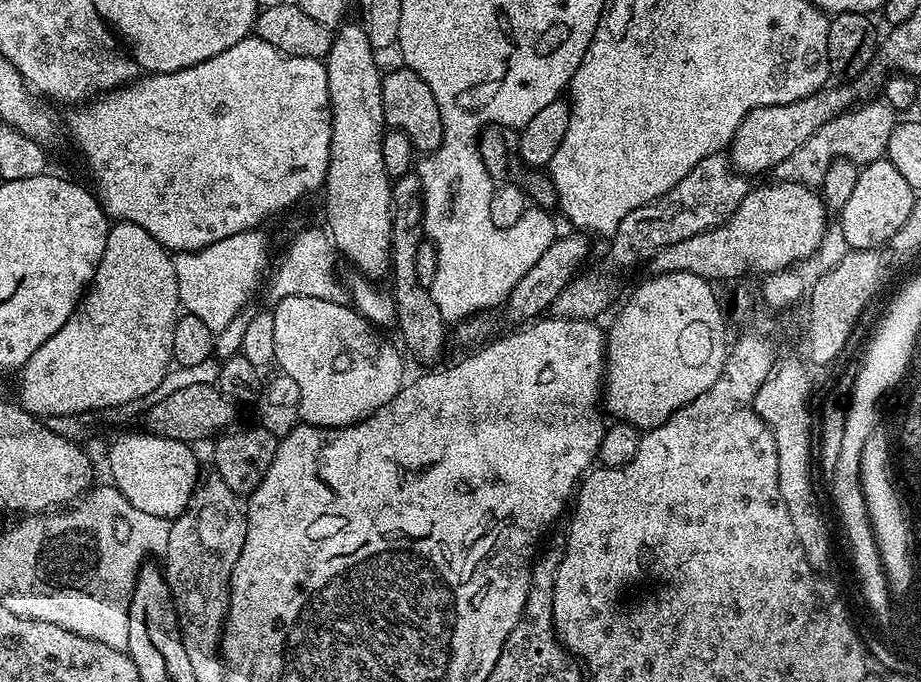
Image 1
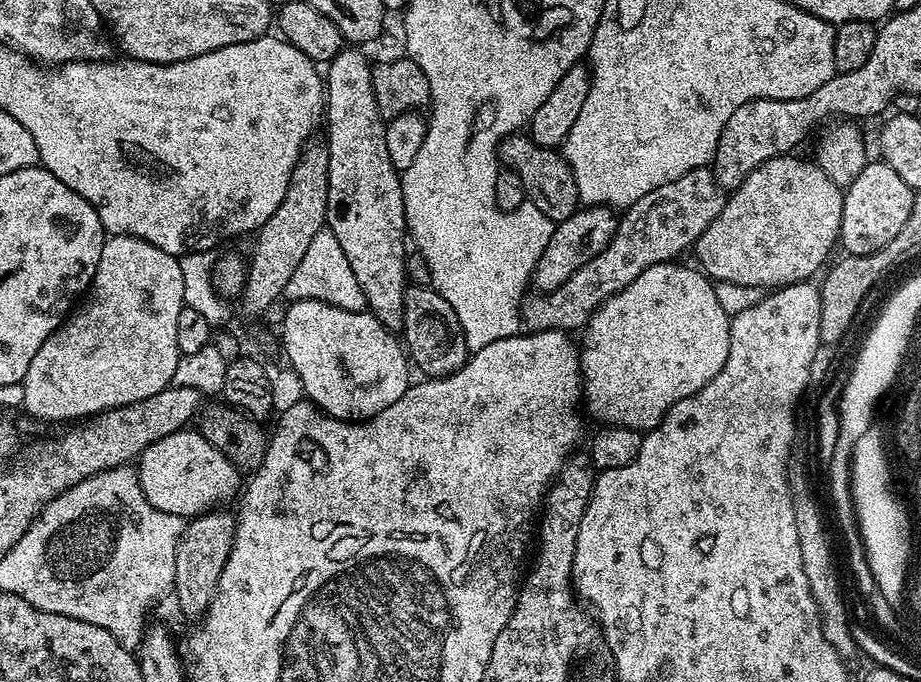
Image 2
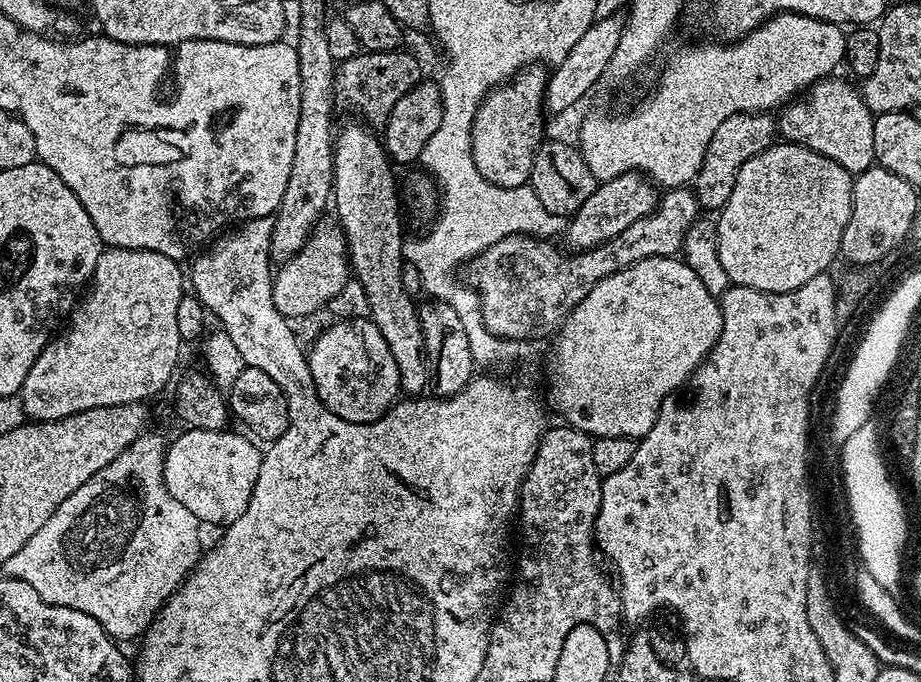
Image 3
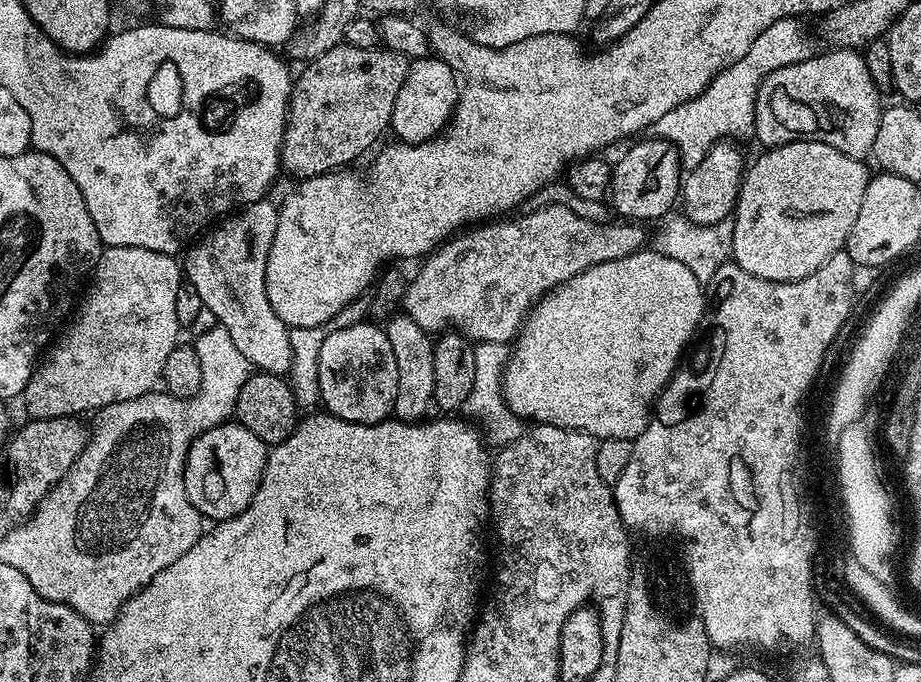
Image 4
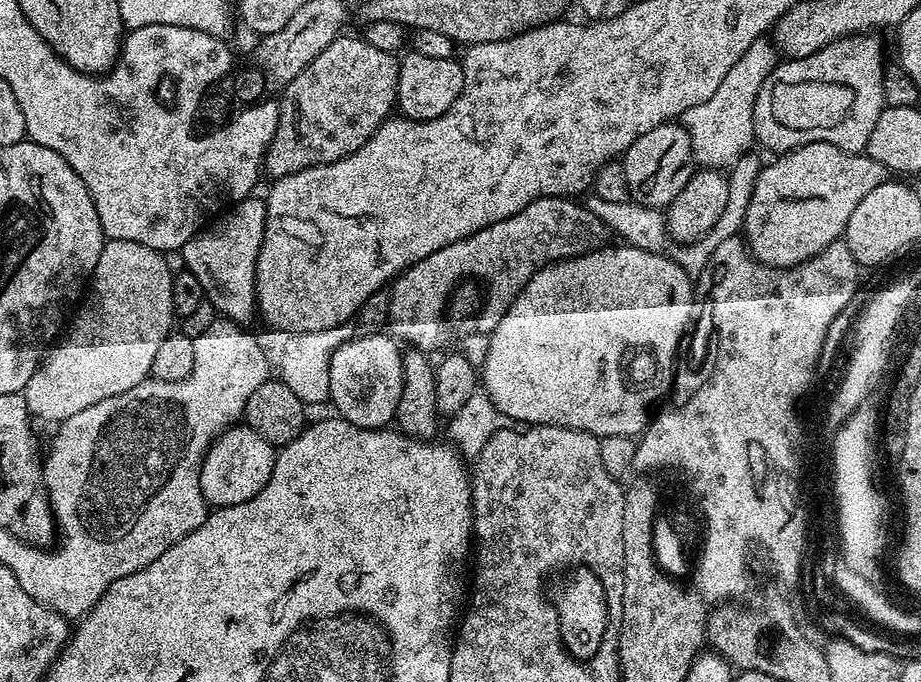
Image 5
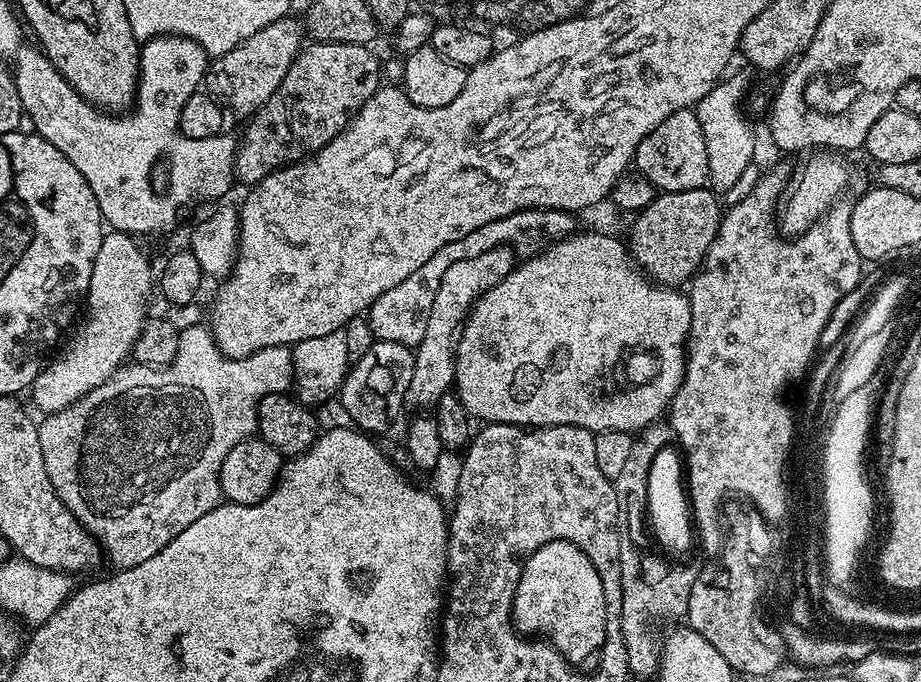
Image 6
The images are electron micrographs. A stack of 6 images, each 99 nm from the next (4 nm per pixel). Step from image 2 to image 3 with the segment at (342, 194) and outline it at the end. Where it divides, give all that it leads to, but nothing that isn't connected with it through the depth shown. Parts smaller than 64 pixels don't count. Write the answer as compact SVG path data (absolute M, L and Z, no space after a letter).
M363 123L348 124L337 131L334 136L335 152L333 154L333 178L331 199L336 204L338 227L344 234L346 251L350 261L351 275L362 282L362 290L366 290L366 299L370 302L372 323L382 330L382 338L390 346L390 354L394 354L394 362L398 362L401 393L416 398L427 393L430 388L430 373L426 346L422 342L422 326L417 301L412 301L408 293L406 277L403 274L404 241L406 233L400 225L400 196L396 193L396 176L392 173L393 161L384 150L381 137L371 127Z

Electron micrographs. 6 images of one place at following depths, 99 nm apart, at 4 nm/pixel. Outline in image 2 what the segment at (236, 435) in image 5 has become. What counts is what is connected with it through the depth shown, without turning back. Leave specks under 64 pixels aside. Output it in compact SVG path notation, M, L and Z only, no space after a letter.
M198 430L175 432L154 442L138 457L140 492L158 510L181 518L203 516L219 509L232 495L241 491L242 473Z

